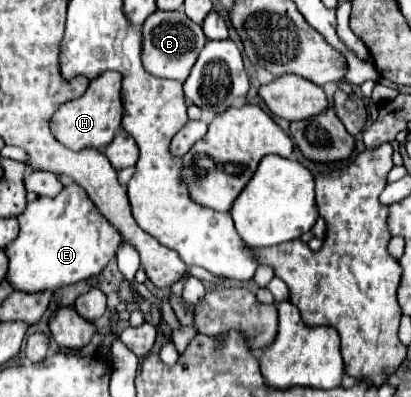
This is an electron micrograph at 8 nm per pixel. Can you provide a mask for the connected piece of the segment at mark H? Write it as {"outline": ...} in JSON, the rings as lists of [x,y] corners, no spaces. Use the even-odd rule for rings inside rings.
{"outline":[[[109,70],[93,78],[87,92],[81,98],[69,100],[57,110],[57,114],[53,116],[53,134],[61,144],[65,144],[71,150],[81,150],[87,146],[103,150],[121,128],[121,114],[121,74]]]}

